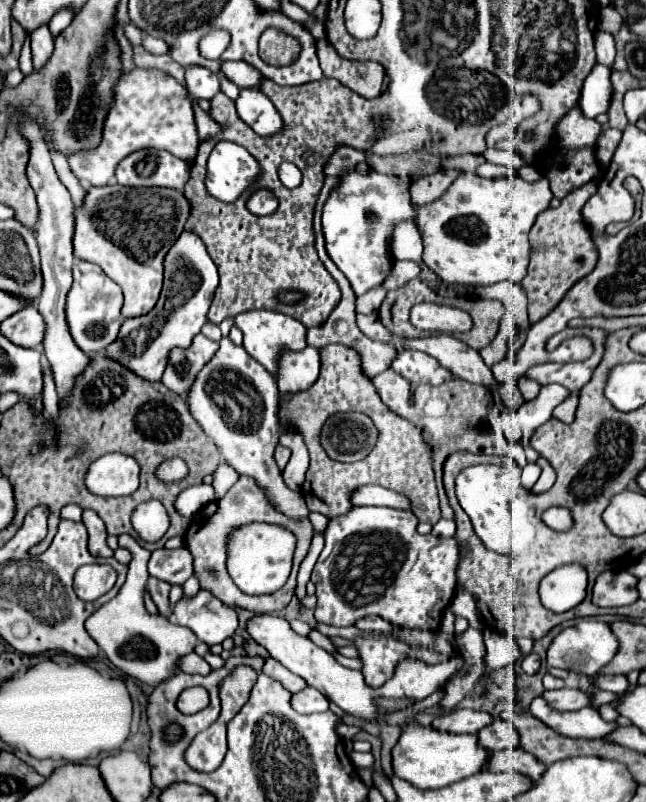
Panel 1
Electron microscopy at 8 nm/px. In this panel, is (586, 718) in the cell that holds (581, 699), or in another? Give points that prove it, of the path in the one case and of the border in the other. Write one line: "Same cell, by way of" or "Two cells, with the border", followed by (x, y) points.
Two cells, with the border (543, 696), (548, 701), (548, 704), (551, 705), (551, 707), (557, 711), (574, 711), (581, 710), (582, 708), (591, 707)

